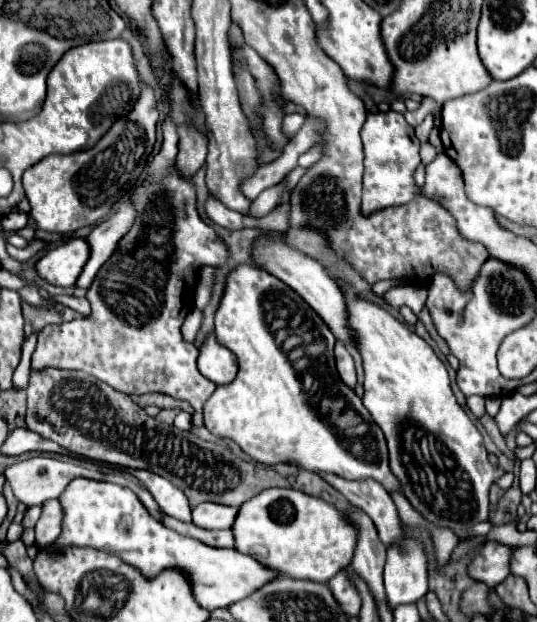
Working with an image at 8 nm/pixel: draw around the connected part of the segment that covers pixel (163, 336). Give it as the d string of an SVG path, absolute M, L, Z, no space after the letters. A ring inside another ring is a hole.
M176 165L160 181L148 185L142 183L140 187L136 187L130 197L136 209L136 219L130 231L120 239L112 257L100 267L94 283L86 293L86 299L92 307L92 315L88 319L46 325L38 333L38 345L32 355L32 367L84 371L126 395L148 391L168 393L174 399L188 401L194 409L194 427L202 427L202 405L214 393L216 385L208 381L204 375L200 375L200 371L196 369L198 349L182 339L180 325L192 307L192 287L196 283L200 265L220 267L228 261L230 251L222 237L198 215L194 181L186 179Z

